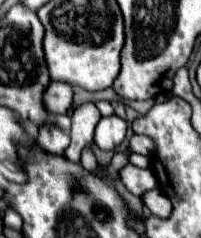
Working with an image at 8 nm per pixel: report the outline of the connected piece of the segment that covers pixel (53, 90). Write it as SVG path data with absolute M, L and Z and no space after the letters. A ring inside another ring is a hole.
M51 82L43 96L45 106L55 108L55 112L59 112L59 114L65 114L69 110L71 98L73 98L73 90L65 82Z

